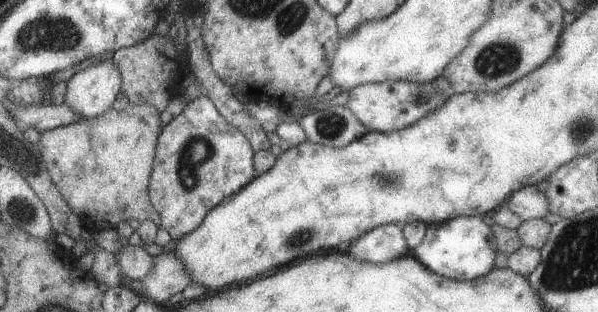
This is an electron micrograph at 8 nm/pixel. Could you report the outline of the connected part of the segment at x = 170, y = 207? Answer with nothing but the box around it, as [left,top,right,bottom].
[149,95,256,240]

